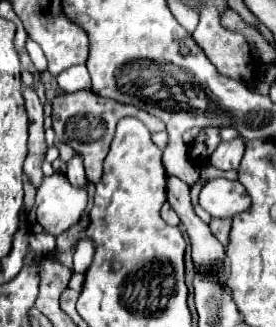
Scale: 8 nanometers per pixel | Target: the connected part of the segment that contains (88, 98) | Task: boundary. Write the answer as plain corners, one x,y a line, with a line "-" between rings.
75,91
75,93
63,93
53,101
53,131
57,135
59,143
67,143
71,145
81,157
83,157
83,165
85,165
85,175
91,183
97,183
101,179
103,173
103,159
109,151
109,145
113,141
115,135
115,127
119,123
121,117
139,117
147,129
151,133
163,131
165,125
159,117
133,107
133,105
125,105
125,103
115,103
113,99
103,99
101,95
95,95
93,91

